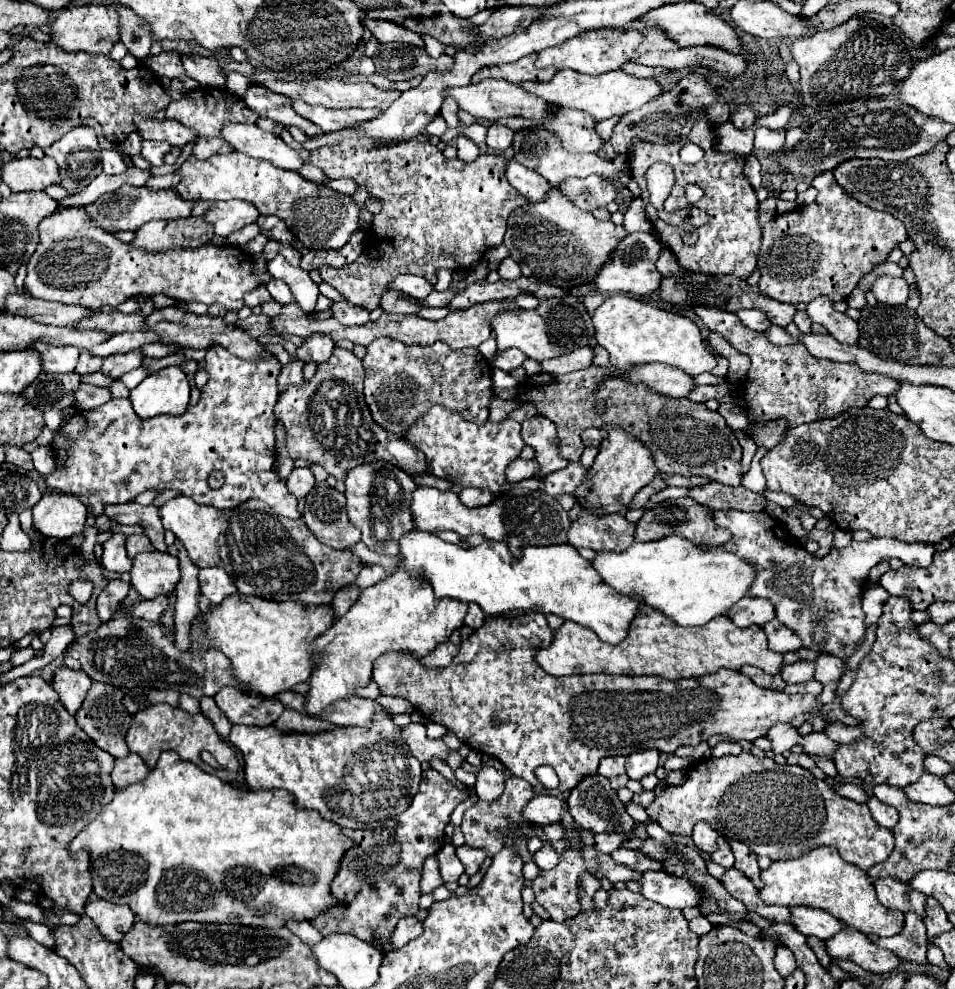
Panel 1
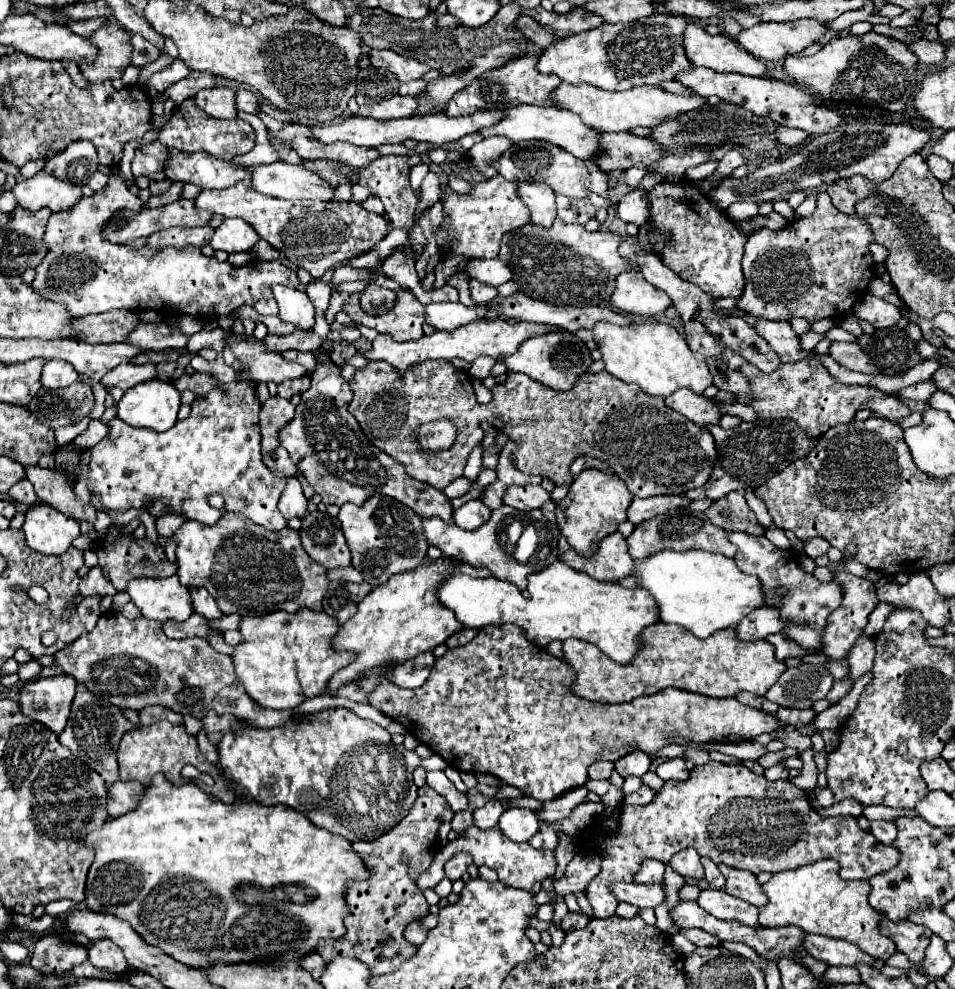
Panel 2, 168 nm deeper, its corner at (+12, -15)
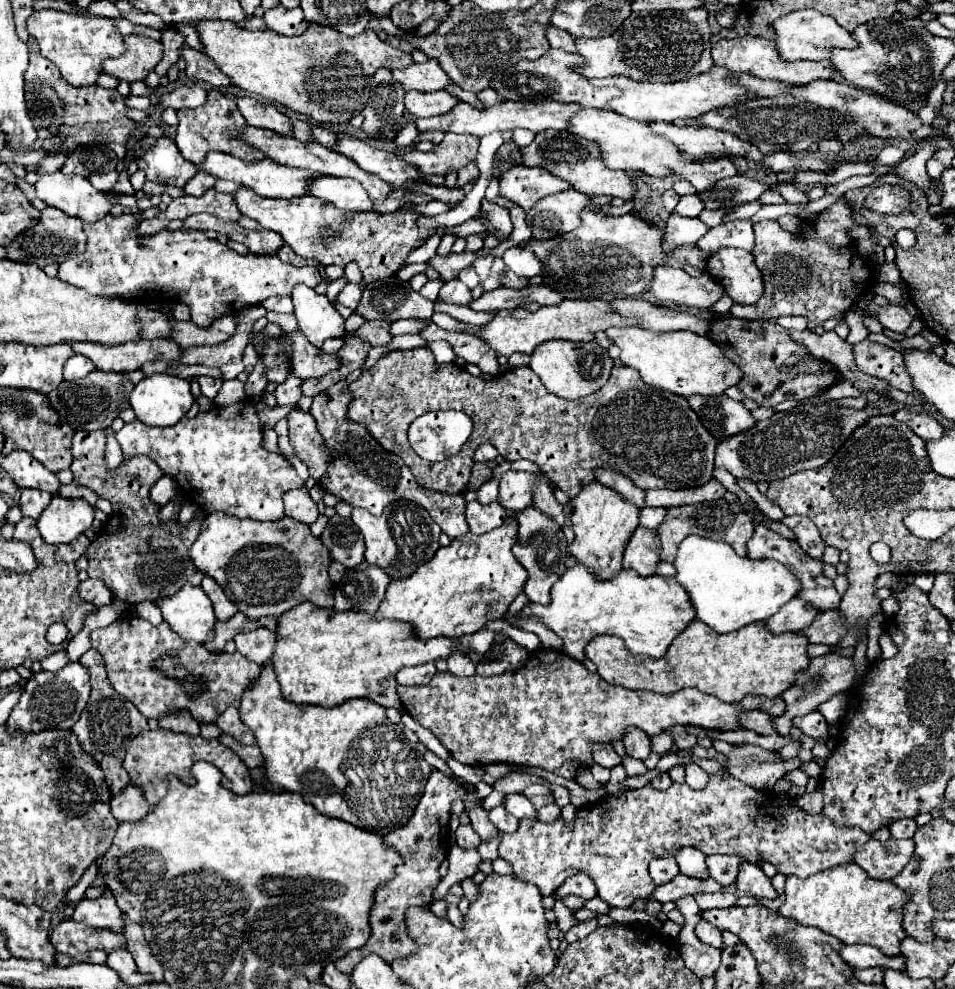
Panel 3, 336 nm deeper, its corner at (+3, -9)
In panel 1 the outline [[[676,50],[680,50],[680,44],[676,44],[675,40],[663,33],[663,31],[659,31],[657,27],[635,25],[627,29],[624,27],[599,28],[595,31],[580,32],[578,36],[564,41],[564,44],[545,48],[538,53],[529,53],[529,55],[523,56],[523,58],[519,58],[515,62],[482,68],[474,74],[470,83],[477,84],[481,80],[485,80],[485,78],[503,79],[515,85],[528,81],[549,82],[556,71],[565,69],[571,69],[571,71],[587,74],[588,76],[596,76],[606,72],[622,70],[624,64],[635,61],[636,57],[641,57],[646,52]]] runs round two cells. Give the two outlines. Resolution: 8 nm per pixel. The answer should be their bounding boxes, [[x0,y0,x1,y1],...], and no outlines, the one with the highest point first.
[[535,25,680,76],[470,53,556,85]]

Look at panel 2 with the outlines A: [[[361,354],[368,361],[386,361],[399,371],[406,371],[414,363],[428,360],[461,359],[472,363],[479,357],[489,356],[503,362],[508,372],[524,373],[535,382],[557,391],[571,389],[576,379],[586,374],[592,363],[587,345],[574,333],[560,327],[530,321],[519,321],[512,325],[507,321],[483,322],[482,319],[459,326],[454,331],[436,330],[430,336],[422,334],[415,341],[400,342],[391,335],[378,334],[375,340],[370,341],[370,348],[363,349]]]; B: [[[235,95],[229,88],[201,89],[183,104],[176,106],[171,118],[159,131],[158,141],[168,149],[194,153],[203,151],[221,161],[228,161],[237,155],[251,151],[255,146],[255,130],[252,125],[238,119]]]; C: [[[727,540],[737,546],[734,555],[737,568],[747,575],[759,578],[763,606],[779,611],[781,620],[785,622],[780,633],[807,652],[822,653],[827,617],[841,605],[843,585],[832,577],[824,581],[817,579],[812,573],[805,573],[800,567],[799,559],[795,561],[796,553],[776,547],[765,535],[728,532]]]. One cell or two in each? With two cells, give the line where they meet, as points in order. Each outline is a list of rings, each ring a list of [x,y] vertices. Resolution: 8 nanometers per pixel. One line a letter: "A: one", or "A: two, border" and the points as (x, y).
A: two, border (560, 329), (544, 331), (530, 336), (513, 352), (500, 360)
B: two, border (194, 98), (193, 102), (197, 106), (217, 118), (232, 118), (236, 116)
C: one

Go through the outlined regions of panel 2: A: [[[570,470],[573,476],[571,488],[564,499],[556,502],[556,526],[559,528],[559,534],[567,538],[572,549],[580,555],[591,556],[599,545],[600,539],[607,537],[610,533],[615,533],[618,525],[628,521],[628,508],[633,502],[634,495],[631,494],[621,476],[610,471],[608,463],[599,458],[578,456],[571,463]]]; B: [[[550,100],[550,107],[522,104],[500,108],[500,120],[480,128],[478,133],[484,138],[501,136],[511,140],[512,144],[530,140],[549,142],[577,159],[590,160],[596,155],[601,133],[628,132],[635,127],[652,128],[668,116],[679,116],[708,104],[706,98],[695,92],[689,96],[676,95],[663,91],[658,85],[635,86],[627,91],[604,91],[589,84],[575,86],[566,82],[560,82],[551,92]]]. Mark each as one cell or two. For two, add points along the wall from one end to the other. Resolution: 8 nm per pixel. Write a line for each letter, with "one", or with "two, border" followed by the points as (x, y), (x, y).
A: two, border (610, 472), (591, 467), (585, 468), (573, 477)
B: two, border (552, 106), (572, 110), (586, 126), (596, 130), (599, 134)

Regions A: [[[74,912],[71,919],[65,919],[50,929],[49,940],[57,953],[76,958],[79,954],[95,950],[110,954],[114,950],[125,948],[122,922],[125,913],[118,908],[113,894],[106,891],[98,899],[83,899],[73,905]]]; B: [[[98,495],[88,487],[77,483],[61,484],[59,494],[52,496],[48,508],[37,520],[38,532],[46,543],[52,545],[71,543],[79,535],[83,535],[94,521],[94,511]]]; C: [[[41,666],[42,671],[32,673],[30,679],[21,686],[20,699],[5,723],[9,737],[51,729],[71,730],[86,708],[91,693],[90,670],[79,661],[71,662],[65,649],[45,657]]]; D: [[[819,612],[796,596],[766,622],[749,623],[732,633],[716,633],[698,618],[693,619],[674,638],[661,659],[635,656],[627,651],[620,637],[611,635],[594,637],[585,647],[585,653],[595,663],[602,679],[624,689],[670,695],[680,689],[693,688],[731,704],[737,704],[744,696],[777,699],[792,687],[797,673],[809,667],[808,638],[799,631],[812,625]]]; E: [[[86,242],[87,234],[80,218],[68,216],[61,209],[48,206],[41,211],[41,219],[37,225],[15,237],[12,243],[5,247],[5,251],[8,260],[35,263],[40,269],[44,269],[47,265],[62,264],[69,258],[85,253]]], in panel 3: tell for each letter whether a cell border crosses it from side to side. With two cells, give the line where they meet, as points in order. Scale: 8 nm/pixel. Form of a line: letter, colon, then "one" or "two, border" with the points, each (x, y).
A: two, border (71, 918), (92, 926), (110, 928), (122, 934)
B: two, border (59, 494), (67, 497), (84, 498), (94, 506)
C: two, border (70, 662), (55, 671), (42, 670)
D: two, border (765, 622), (766, 626), (774, 633), (798, 632)
E: one

